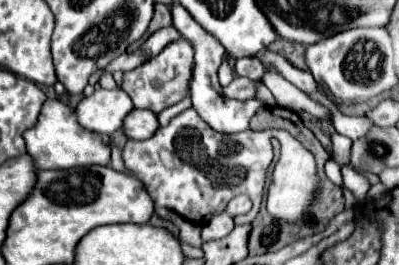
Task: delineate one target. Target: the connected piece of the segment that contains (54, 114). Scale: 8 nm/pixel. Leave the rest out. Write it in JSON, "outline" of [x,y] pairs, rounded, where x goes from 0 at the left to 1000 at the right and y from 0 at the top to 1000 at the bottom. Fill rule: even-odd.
{"outline":[[[118,374],[88,479],[63,494],[68,577],[83,600],[88,638],[168,638],[208,623],[273,623],[278,608],[276,521],[263,506],[208,494],[188,464],[188,426],[143,374]]]}

